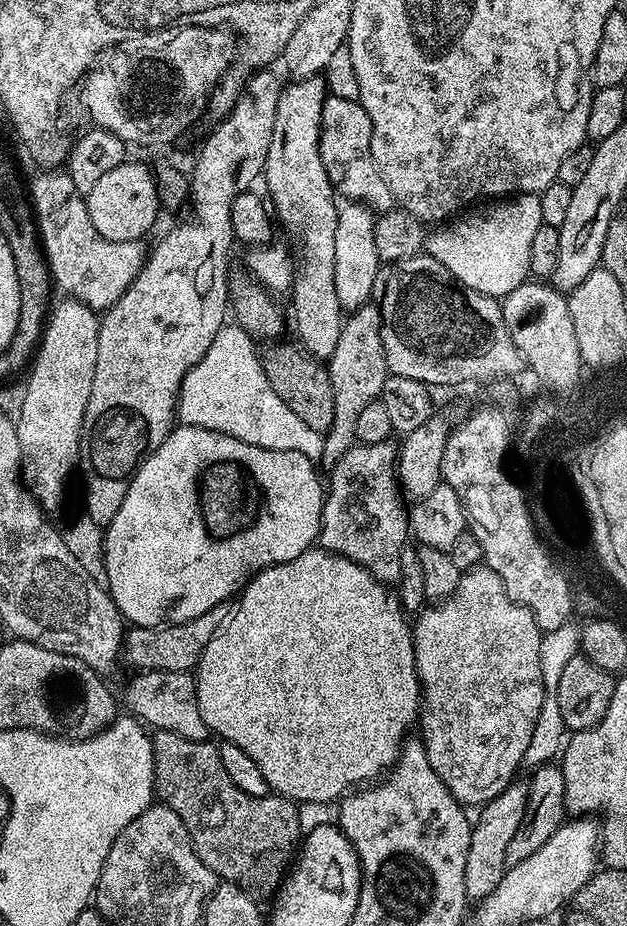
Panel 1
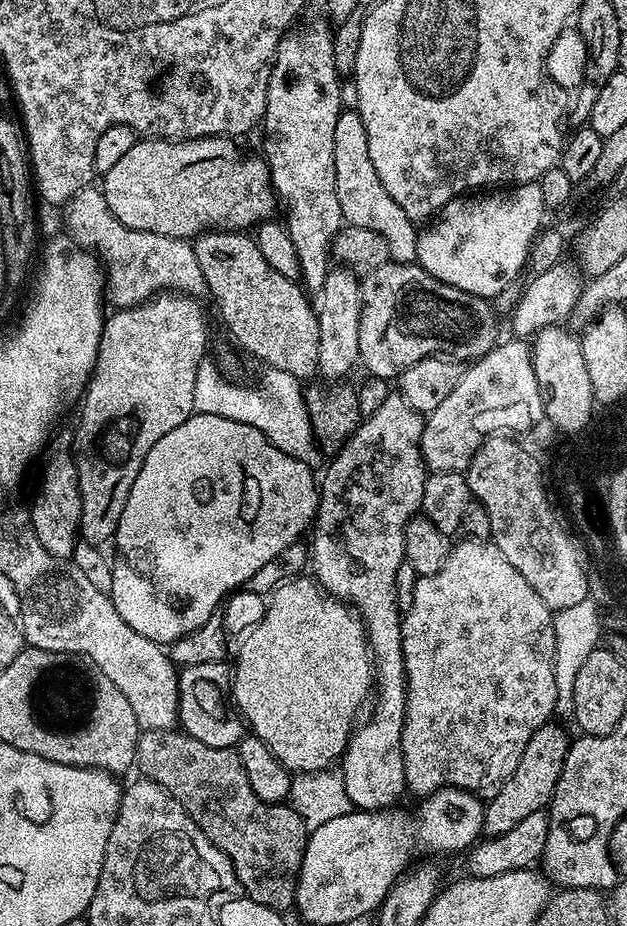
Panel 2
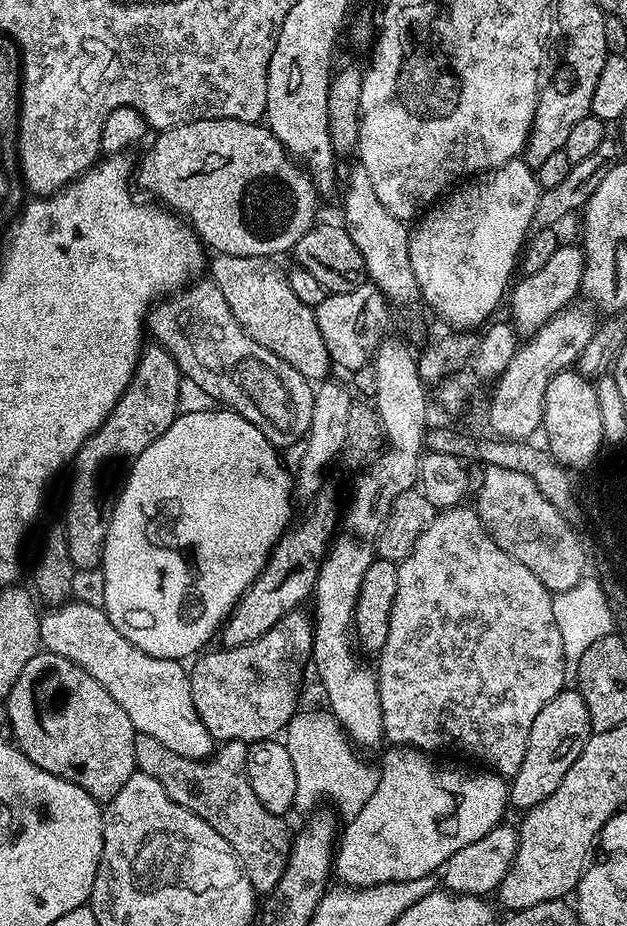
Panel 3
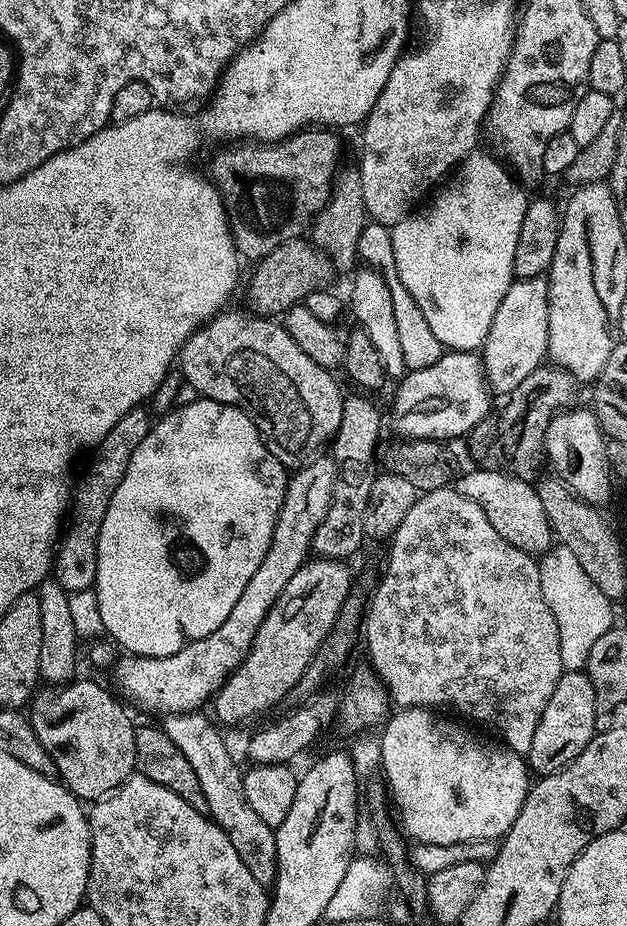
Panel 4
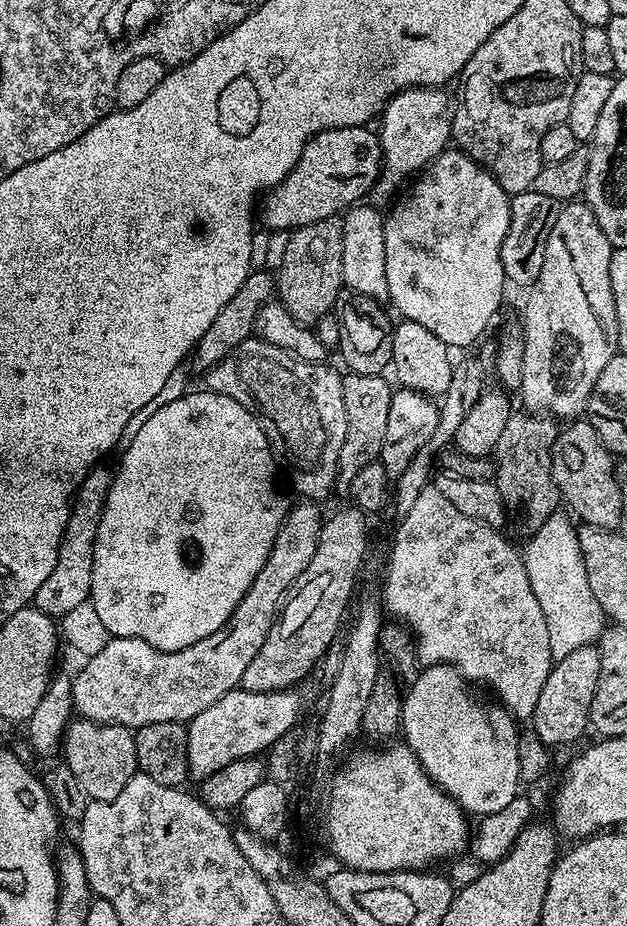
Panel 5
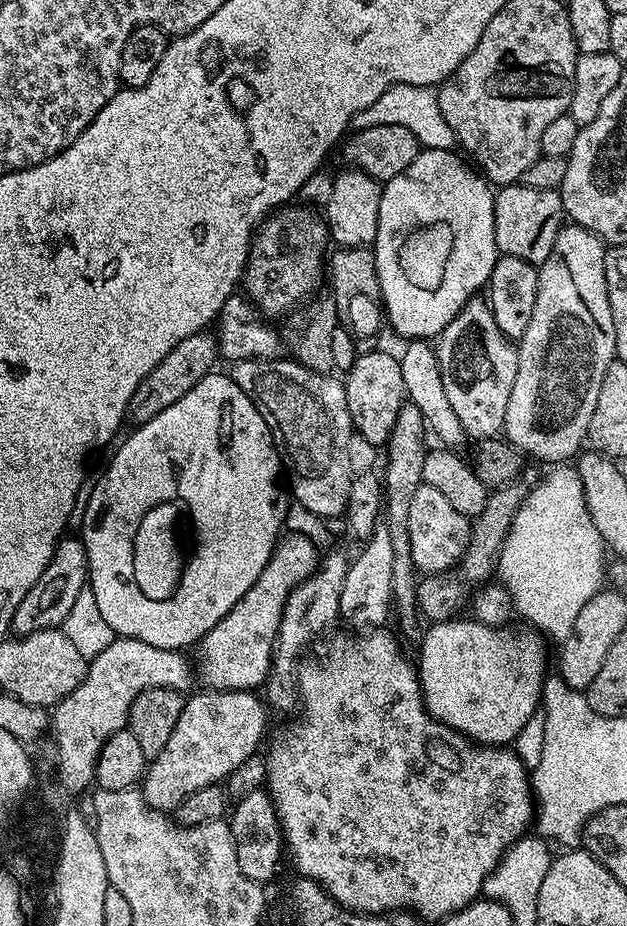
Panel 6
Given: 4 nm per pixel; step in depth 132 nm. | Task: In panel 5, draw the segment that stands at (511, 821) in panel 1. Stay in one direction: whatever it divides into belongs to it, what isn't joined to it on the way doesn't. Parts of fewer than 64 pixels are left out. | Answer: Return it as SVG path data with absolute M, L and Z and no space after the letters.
M595 643L584 644L573 652L565 651L552 665L550 678L538 694L538 706L534 708L530 726L549 746L572 744L584 731L589 731L588 711L594 702L594 690L598 690L600 650Z

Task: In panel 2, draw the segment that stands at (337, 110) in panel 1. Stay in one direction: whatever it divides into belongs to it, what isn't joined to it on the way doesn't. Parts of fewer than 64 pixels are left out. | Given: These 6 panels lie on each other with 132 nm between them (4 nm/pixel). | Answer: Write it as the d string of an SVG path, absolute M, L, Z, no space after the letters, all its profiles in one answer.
M355 110L341 111L334 126L334 186L338 189L338 206L342 210L342 221L345 225L374 230L374 234L382 234L386 238L389 257L397 264L411 264L416 259L418 246L417 225L386 194L386 186L382 186L382 178L378 178L378 170L374 170L374 162L370 162L370 142L366 142L366 128L362 126L362 118Z

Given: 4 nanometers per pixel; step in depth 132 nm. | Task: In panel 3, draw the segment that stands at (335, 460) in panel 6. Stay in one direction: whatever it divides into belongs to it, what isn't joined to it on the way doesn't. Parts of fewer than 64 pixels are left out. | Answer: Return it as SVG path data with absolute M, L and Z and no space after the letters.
M211 278L197 279L153 304L146 317L146 328L151 335L152 332L156 335L155 343L172 355L180 367L181 377L193 380L196 385L202 386L202 390L206 390L206 394L210 394L213 402L219 402L258 426L258 430L262 430L262 434L266 434L268 441L278 450L285 450L291 444L299 445L307 437L310 418L314 414L313 385L289 362L283 361L244 332L231 313L225 295Z

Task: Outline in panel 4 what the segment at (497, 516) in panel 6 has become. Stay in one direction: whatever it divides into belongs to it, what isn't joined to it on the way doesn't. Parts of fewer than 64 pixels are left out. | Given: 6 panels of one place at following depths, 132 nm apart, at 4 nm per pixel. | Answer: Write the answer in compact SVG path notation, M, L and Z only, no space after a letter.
M541 366L527 375L507 397L508 405L500 412L498 452L508 463L507 471L520 480L535 481L541 475L540 467L546 464L544 439L552 417L558 412L583 405L589 396L589 389L565 368Z

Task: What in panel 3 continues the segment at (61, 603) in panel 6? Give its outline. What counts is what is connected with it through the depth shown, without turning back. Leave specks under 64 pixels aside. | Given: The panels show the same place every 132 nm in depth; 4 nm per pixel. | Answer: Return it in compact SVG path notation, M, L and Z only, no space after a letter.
M148 346L140 353L134 374L114 410L102 426L78 450L74 461L76 473L68 488L68 505L64 508L64 537L73 568L100 568L104 559L104 543L110 526L116 498L124 486L124 479L134 466L138 454L150 446L175 422L178 406L180 367L172 355L159 346Z

